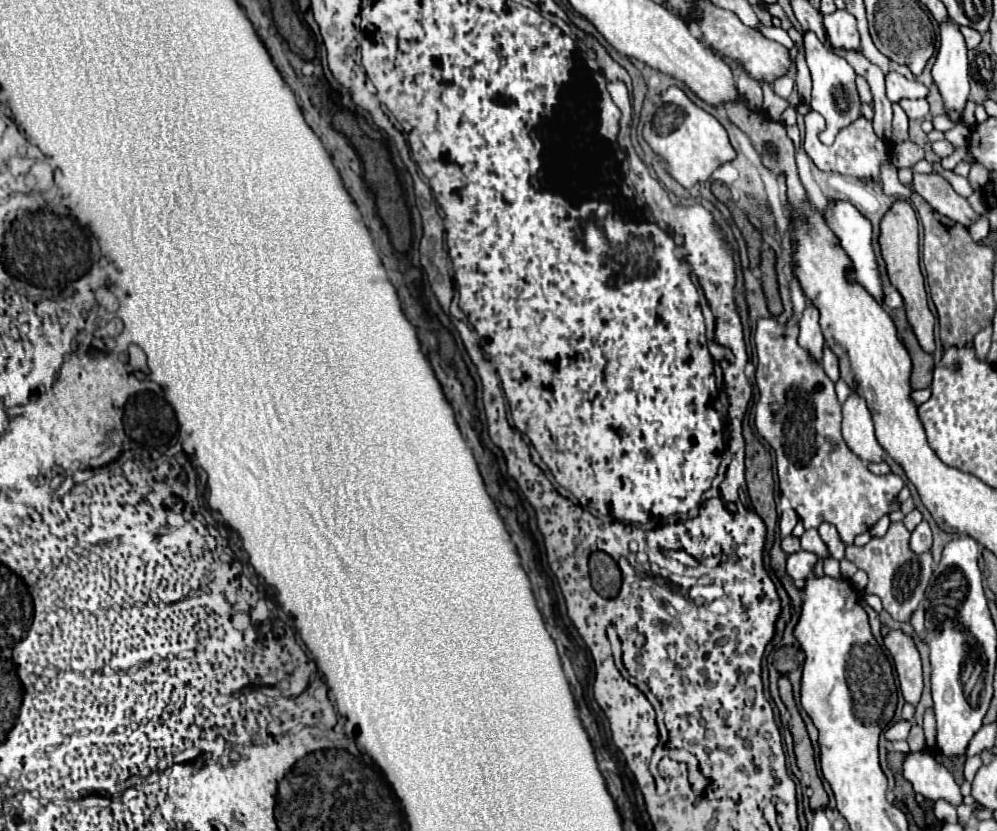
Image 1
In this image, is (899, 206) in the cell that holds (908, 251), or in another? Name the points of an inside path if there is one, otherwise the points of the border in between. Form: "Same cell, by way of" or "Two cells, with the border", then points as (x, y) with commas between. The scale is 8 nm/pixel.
Same cell, by way of (908, 248)

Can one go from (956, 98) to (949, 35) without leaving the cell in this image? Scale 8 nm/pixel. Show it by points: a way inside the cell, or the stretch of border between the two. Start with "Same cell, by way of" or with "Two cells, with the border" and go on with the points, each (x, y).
Same cell, by way of (955, 68)

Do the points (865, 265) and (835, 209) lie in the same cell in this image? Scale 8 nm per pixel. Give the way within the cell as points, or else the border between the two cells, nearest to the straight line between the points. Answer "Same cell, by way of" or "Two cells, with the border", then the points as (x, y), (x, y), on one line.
Same cell, by way of (853, 237)

